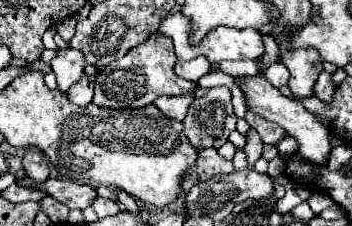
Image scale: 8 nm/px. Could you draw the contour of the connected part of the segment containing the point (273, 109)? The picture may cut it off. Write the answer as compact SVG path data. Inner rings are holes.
M263 35L263 42L265 45L265 54L262 57L263 66L260 73L253 77L245 77L245 84L241 86L243 92L247 94L247 106L259 114L261 118L269 120L269 122L275 122L279 124L289 136L293 136L297 140L297 146L299 146L299 156L311 164L317 164L317 166L325 166L331 158L331 150L333 150L333 144L331 144L331 132L311 114L303 108L303 104L299 100L293 100L293 98L285 98L271 82L267 82L263 78L263 72L271 64L279 60L279 49L275 39L271 35Z

